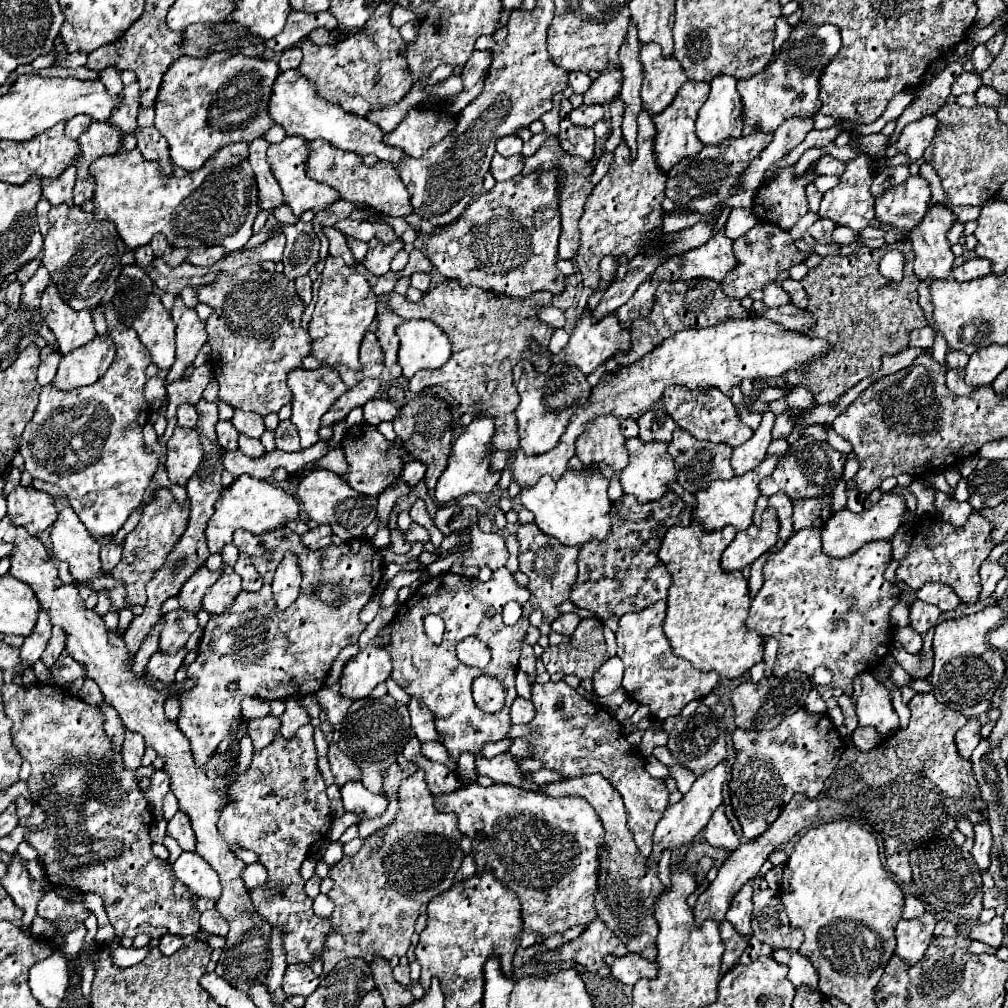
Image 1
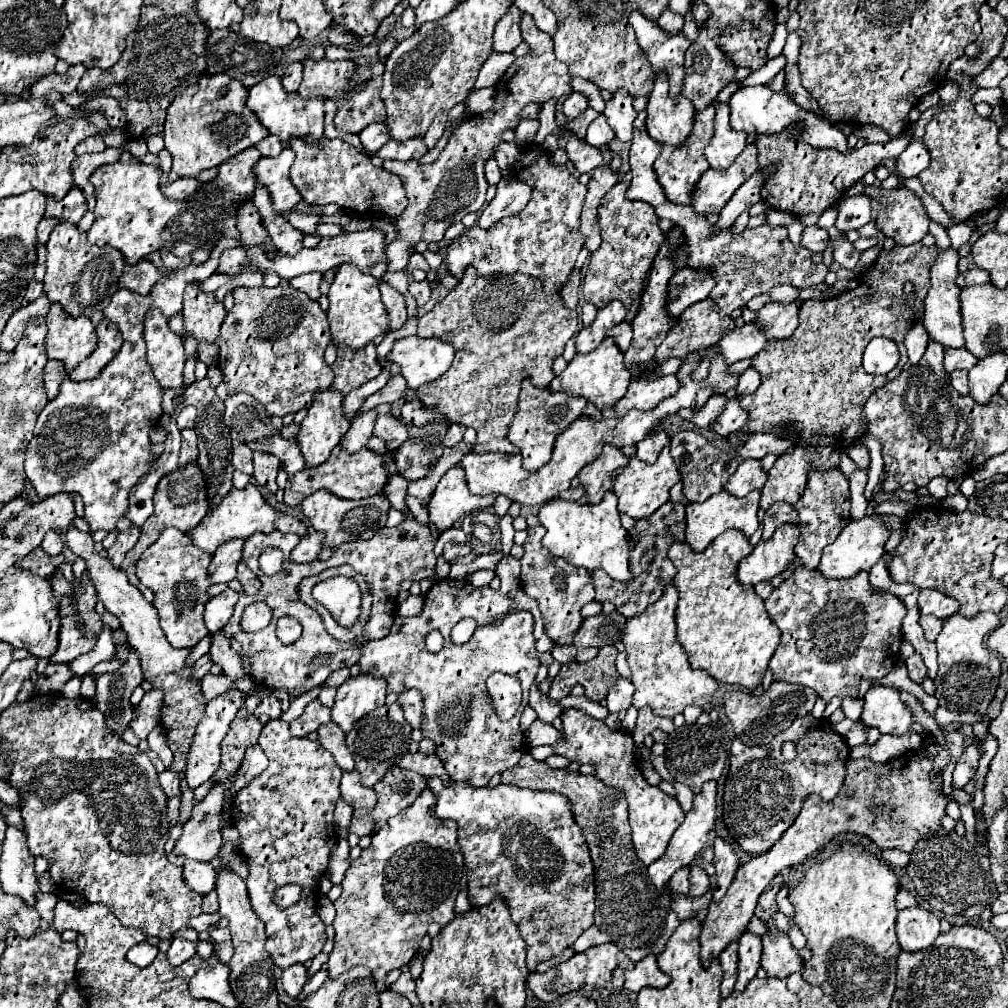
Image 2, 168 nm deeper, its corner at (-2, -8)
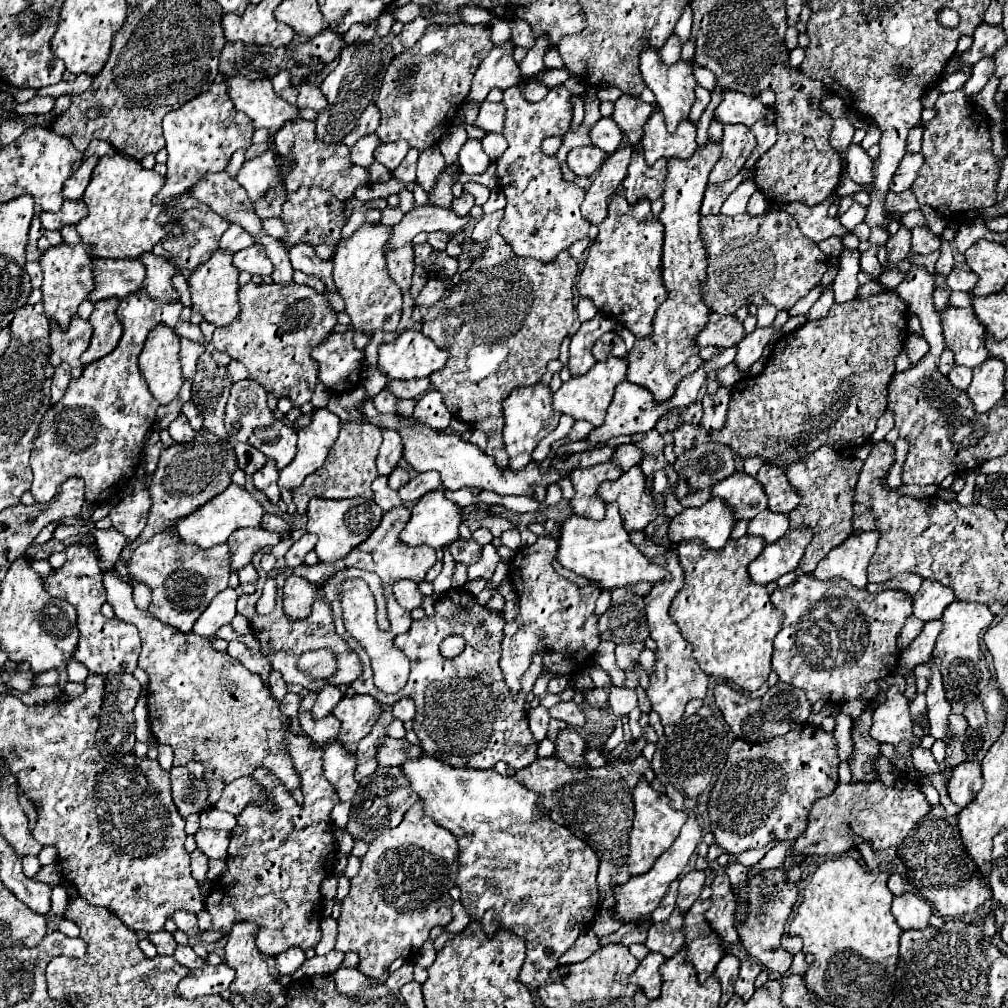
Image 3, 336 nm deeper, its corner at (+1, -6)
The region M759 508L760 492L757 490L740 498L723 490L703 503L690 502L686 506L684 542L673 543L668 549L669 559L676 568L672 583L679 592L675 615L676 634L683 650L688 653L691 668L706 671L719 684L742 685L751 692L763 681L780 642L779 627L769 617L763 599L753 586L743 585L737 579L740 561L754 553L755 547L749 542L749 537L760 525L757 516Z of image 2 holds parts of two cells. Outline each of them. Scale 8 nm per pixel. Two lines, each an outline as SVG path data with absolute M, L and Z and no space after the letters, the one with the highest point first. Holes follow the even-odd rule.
M721 491L703 503L689 503L686 506L686 528L684 543L695 553L707 549L708 545L727 530L736 530L745 538L751 537L760 523L757 512L760 508L760 492L749 492L745 497L735 497L731 493Z
M736 530L725 531L700 553L693 552L684 542L673 543L668 549L669 559L676 568L672 583L679 592L675 615L676 634L683 650L688 653L691 668L706 671L719 684L742 685L751 692L763 681L771 657L780 642L779 627L769 617L763 599L753 586L743 585L737 579L740 561L754 553L753 549L755 547L749 538Z

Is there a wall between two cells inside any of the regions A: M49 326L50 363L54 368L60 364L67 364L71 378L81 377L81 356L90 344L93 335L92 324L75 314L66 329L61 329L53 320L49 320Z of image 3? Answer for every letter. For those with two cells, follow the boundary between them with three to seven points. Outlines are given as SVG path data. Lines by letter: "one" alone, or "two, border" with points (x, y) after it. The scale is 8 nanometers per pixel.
A: one

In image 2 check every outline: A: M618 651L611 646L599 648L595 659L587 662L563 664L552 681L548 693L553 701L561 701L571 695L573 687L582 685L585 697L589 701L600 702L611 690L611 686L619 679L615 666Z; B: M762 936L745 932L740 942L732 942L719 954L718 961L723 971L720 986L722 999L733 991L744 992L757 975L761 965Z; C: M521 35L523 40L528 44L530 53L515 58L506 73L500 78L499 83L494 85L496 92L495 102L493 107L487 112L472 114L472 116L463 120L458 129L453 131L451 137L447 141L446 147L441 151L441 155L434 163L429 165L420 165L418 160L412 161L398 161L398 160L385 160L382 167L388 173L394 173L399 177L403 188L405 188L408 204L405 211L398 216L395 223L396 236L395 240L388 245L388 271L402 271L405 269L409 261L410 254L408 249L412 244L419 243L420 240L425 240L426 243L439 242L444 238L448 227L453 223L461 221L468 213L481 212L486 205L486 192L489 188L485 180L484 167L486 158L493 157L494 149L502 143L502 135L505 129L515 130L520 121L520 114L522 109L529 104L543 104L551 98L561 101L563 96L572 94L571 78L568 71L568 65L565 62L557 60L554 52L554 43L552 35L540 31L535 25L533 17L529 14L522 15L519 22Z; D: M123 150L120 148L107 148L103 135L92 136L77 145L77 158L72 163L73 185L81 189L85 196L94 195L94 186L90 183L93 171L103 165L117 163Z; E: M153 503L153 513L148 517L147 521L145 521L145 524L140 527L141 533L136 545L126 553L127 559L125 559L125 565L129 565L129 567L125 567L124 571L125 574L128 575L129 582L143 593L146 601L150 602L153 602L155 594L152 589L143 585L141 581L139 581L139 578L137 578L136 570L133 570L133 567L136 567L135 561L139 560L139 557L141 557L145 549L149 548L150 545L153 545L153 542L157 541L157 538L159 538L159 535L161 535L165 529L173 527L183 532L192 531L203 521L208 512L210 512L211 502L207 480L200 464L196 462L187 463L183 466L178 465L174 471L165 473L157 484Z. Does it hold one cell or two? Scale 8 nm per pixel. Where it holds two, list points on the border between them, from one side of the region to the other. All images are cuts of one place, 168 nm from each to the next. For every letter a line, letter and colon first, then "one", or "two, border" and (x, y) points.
A: one
B: two, border (738, 942), (738, 961), (736, 979), (733, 986), (734, 990)
C: one
D: two, border (108, 148), (99, 152), (83, 153), (78, 156)
E: one

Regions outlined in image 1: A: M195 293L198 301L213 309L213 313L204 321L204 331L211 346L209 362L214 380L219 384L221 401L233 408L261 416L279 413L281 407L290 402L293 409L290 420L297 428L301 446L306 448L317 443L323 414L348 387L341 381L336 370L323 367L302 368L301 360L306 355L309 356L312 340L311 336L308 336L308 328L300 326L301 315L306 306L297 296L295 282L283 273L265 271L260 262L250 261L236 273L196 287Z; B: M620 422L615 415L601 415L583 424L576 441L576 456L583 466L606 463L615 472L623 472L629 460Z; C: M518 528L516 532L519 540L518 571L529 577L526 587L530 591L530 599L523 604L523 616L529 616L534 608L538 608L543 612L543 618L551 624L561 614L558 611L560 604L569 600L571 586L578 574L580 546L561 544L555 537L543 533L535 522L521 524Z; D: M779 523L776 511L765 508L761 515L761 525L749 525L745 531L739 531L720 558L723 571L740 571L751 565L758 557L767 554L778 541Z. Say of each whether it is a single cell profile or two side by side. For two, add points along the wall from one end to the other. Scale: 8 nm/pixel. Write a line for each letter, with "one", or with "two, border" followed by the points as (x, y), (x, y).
A: two, border (301, 368), (293, 368), (286, 375), (286, 384), (291, 392), (291, 401)
B: one
C: one
D: one

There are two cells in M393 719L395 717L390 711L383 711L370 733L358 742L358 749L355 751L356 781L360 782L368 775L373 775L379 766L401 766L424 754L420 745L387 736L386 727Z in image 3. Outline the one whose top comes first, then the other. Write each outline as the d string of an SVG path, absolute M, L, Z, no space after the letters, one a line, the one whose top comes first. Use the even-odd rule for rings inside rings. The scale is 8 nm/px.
M383 711L379 719L372 726L370 733L366 734L358 742L358 749L355 751L356 767L355 767L355 779L361 781L373 775L374 771L377 771L378 764L378 748L380 748L382 739L387 737L388 724L395 719L390 711Z
M387 736L378 748L377 759L379 766L401 766L406 761L419 759L423 754L424 750L420 745Z

